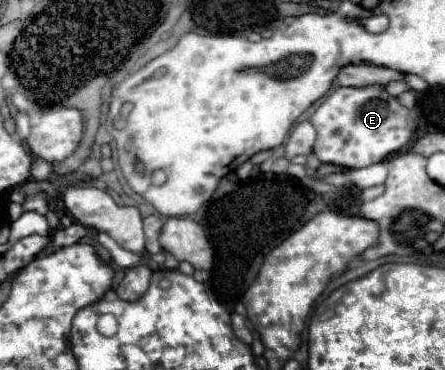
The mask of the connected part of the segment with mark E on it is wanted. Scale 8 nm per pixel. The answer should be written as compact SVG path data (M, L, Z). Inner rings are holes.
M383 85L337 87L315 109L311 123L317 129L317 141L313 147L317 159L321 163L333 163L347 169L369 167L383 161L387 155L403 149L415 133L411 111L391 97Z

